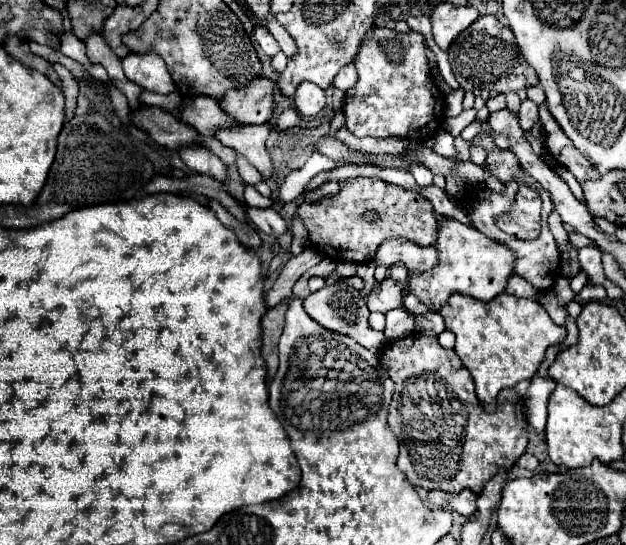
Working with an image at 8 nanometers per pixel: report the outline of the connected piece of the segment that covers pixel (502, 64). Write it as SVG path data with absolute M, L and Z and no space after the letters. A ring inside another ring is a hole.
M480 16L470 28L458 34L458 38L448 48L452 72L462 90L498 90L498 92L518 92L538 82L536 72L524 60L516 38L508 26L504 26L496 16Z

